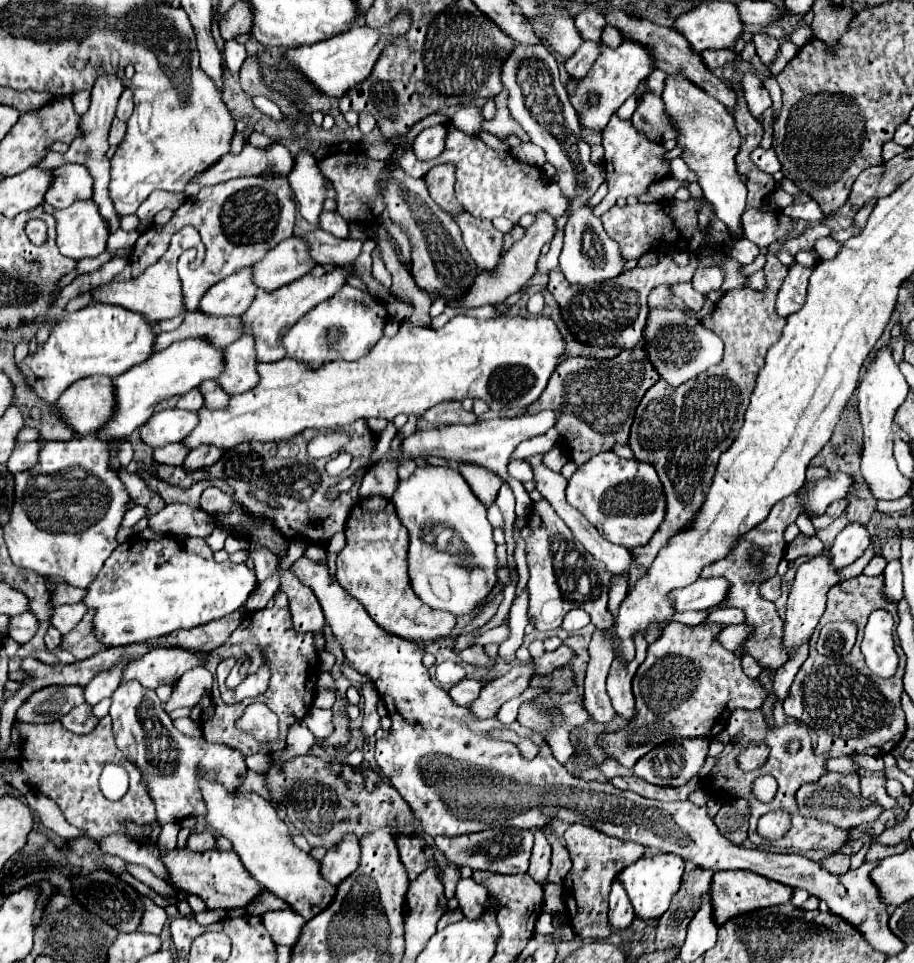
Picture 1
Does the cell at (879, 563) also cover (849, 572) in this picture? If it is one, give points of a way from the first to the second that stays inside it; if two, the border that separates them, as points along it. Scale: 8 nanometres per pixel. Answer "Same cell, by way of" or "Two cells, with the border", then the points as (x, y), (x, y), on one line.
Two cells, with the border (863, 573), (864, 568), (868, 565), (868, 562), (875, 555)

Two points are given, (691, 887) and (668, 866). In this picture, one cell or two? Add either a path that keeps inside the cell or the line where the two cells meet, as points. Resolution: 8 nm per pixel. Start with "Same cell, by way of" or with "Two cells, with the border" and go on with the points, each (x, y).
Two cells, with the border (656, 921), (660, 919), (664, 912), (668, 911), (669, 903), (672, 901), (673, 895), (680, 889), (682, 876), (687, 868)

